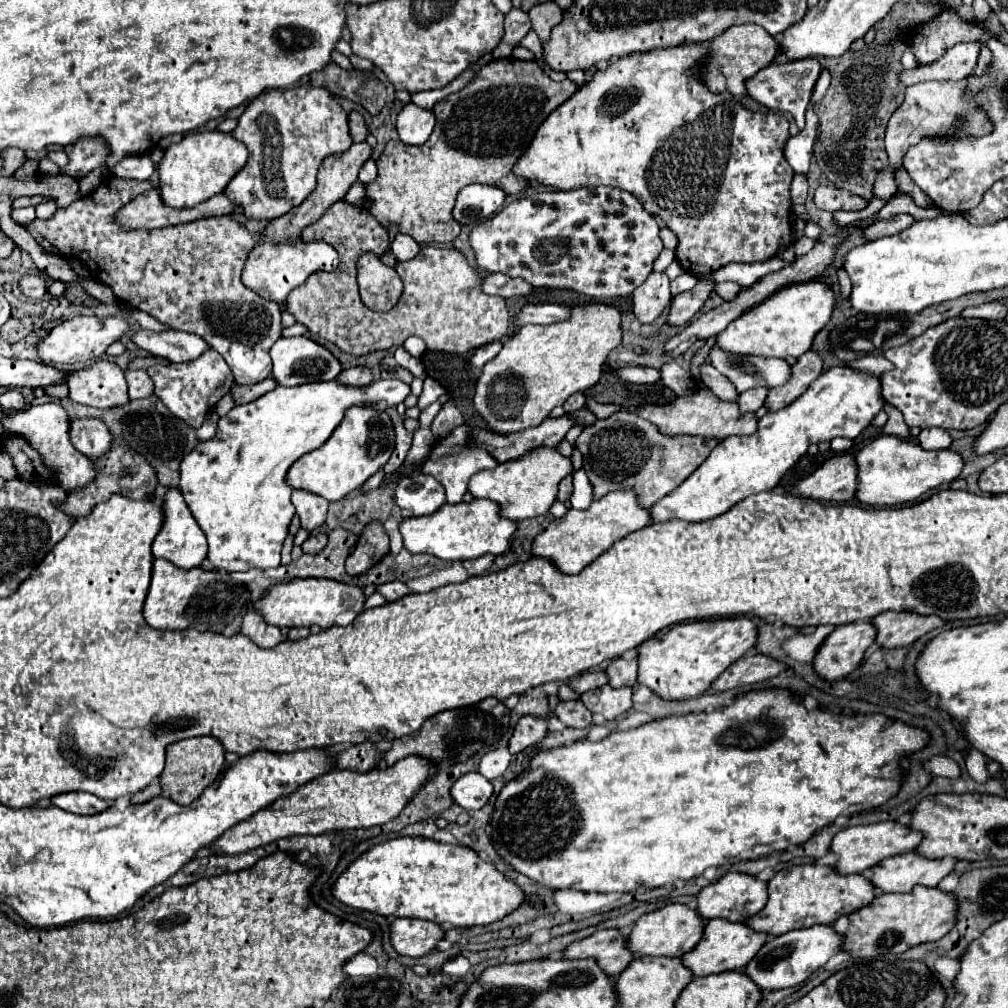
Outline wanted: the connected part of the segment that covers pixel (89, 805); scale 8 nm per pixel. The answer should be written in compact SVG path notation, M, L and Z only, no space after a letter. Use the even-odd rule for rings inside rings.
M66 793L66 795L56 795L52 803L60 809L66 809L76 815L96 815L106 811L110 805L104 799L98 799L92 793Z

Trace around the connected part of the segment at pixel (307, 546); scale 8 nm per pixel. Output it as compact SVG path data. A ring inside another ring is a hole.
M316 533L316 535L310 535L304 543L302 543L302 551L304 553L318 553L326 547L328 543L328 535L326 533Z

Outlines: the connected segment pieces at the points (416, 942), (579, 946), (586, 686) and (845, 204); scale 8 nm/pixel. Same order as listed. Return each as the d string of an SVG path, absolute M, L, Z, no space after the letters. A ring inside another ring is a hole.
M394 919L390 923L390 943L398 955L422 957L436 949L444 931L420 919Z
M604 929L570 943L564 949L564 959L594 959L606 975L616 977L634 957L626 951L626 937L620 935L620 931Z
M596 671L596 673L584 673L580 677L574 677L568 681L568 685L578 693L586 693L590 689L596 689L596 687L602 687L606 685L606 673L604 671Z
M820 185L814 193L814 205L824 211L862 211L868 205L868 201L848 191Z

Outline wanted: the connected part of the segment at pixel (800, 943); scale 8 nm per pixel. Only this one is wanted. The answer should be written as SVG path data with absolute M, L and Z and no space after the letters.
M816 925L806 931L788 931L786 935L770 937L754 955L754 959L744 967L744 973L756 983L760 991L796 987L840 951L840 935L830 925Z

